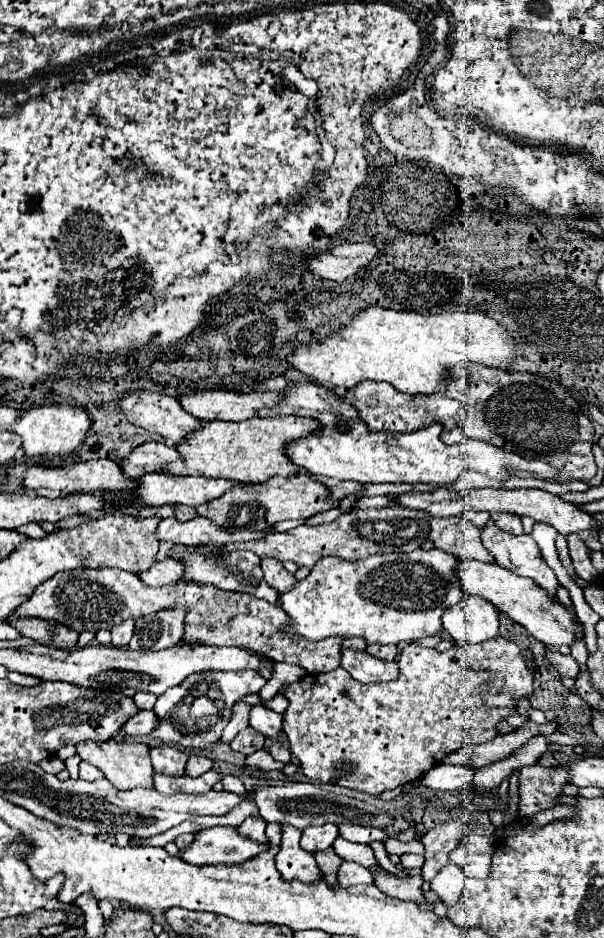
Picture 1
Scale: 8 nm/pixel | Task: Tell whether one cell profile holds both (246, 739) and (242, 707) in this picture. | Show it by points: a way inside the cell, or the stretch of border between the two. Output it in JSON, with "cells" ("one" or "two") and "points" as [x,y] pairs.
{"cells":"two","points":[[230,745],[230,743],[237,737],[237,734],[241,730],[248,728],[250,725]]}

